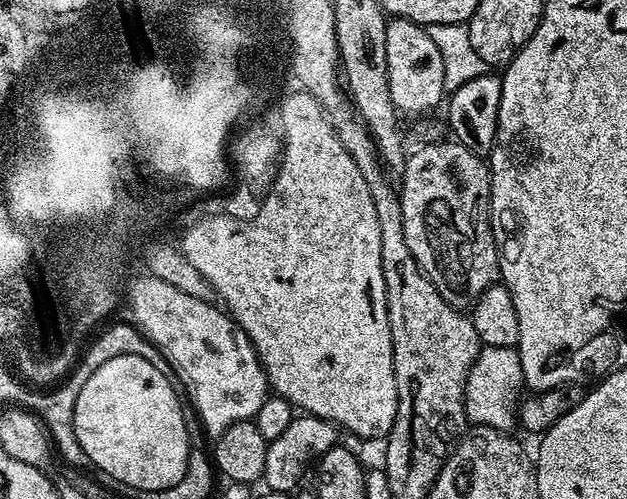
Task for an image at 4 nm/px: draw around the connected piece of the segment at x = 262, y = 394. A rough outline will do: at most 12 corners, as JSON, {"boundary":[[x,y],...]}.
{"boundary":[[144,277],[132,321],[181,358],[206,435],[270,397],[249,337],[220,305]]}

